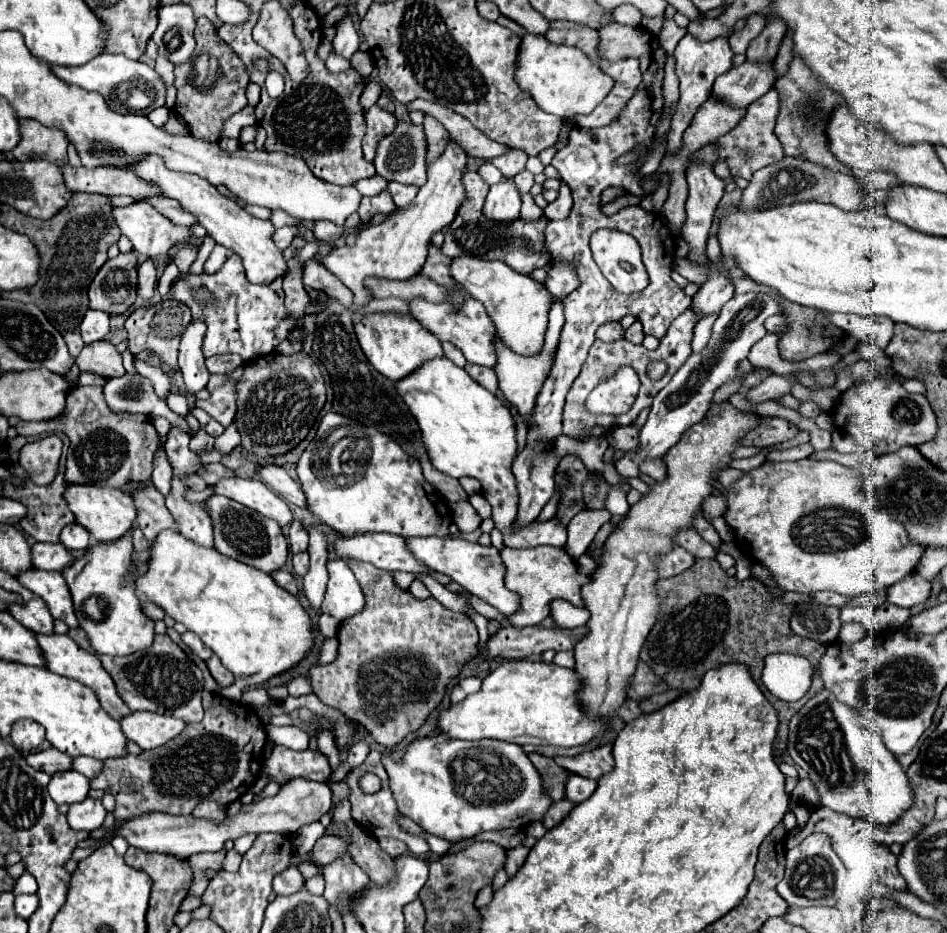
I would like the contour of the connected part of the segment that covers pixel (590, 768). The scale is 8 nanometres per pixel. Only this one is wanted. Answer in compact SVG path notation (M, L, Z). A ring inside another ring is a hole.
M600 746L594 750L586 750L574 758L556 756L554 762L572 774L592 778L592 780L598 780L602 774L606 774L614 768L612 746Z

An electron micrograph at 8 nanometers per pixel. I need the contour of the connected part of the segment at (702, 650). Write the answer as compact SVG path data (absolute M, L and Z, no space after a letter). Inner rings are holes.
M698 558L698 564L694 564L690 572L684 572L682 576L670 580L660 580L658 590L662 598L662 612L658 614L656 624L646 636L646 642L640 650L640 660L646 662L654 670L654 674L658 674L670 688L682 692L694 692L702 682L702 676L708 670L718 668L720 664L746 664L764 696L778 710L780 726L774 740L774 756L782 756L786 748L790 718L810 698L814 698L824 688L824 684L820 676L814 676L812 688L802 700L780 702L760 680L764 658L774 652L788 652L804 656L816 666L826 648L820 642L794 636L794 632L790 630L792 606L786 606L776 596L768 594L756 578L738 580L736 576L728 576L716 560Z

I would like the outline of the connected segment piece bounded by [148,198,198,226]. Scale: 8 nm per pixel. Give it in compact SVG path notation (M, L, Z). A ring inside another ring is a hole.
M158 198L158 200L148 200L150 204L154 204L156 208L160 208L162 214L166 214L166 218L174 220L176 224L182 224L182 226L194 226L198 224L196 216L192 216L188 210L184 210L176 200L172 198Z

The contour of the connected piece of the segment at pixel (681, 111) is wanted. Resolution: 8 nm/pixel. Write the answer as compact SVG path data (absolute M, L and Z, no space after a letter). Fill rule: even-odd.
M686 34L678 42L678 46L676 46L676 76L680 80L680 100L678 100L678 108L672 116L670 142L668 142L666 154L674 156L682 148L682 138L684 138L686 128L692 122L692 116L696 114L698 106L704 104L711 96L714 80L717 76L728 72L732 68L732 56L734 56L734 52L730 50L726 36L718 36L710 42L700 42L692 34Z

